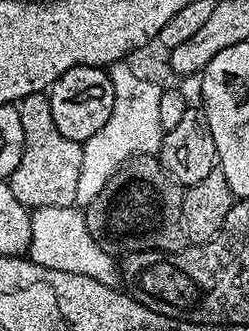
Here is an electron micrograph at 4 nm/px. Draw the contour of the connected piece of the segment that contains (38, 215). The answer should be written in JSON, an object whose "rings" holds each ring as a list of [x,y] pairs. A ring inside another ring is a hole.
{"rings":[[[78,206],[74,207],[36,207],[30,212],[32,219],[32,239],[29,257],[37,265],[45,265],[49,269],[61,269],[65,273],[81,273],[85,277],[93,277],[110,287],[116,286],[121,279],[121,271],[116,260],[107,251],[93,241],[87,228],[86,214]]]}

